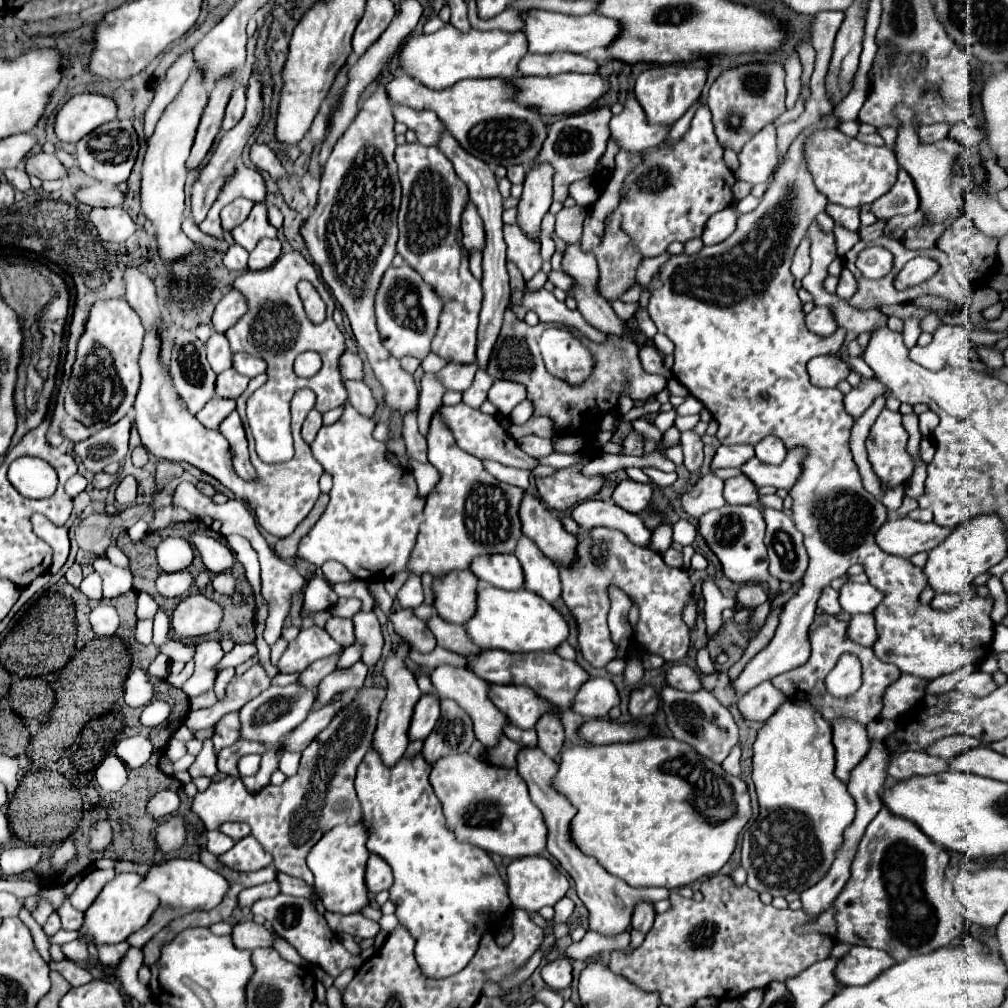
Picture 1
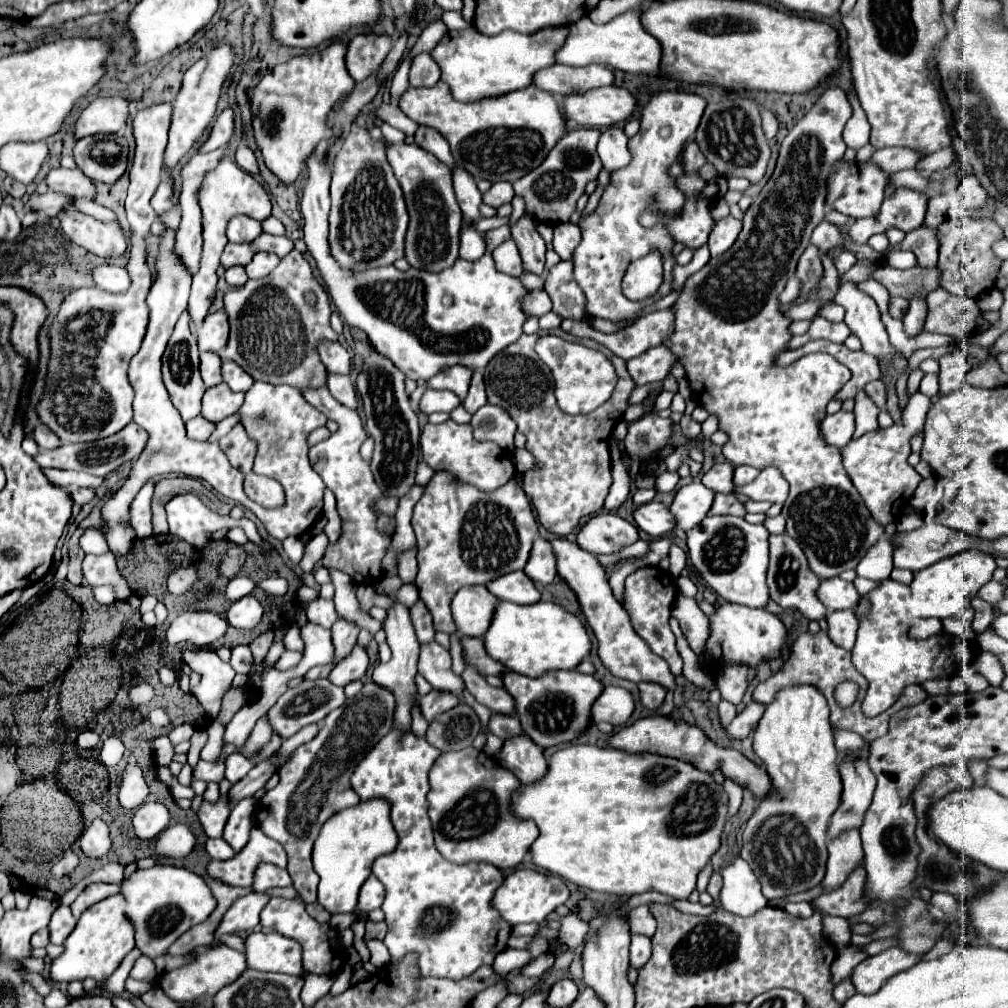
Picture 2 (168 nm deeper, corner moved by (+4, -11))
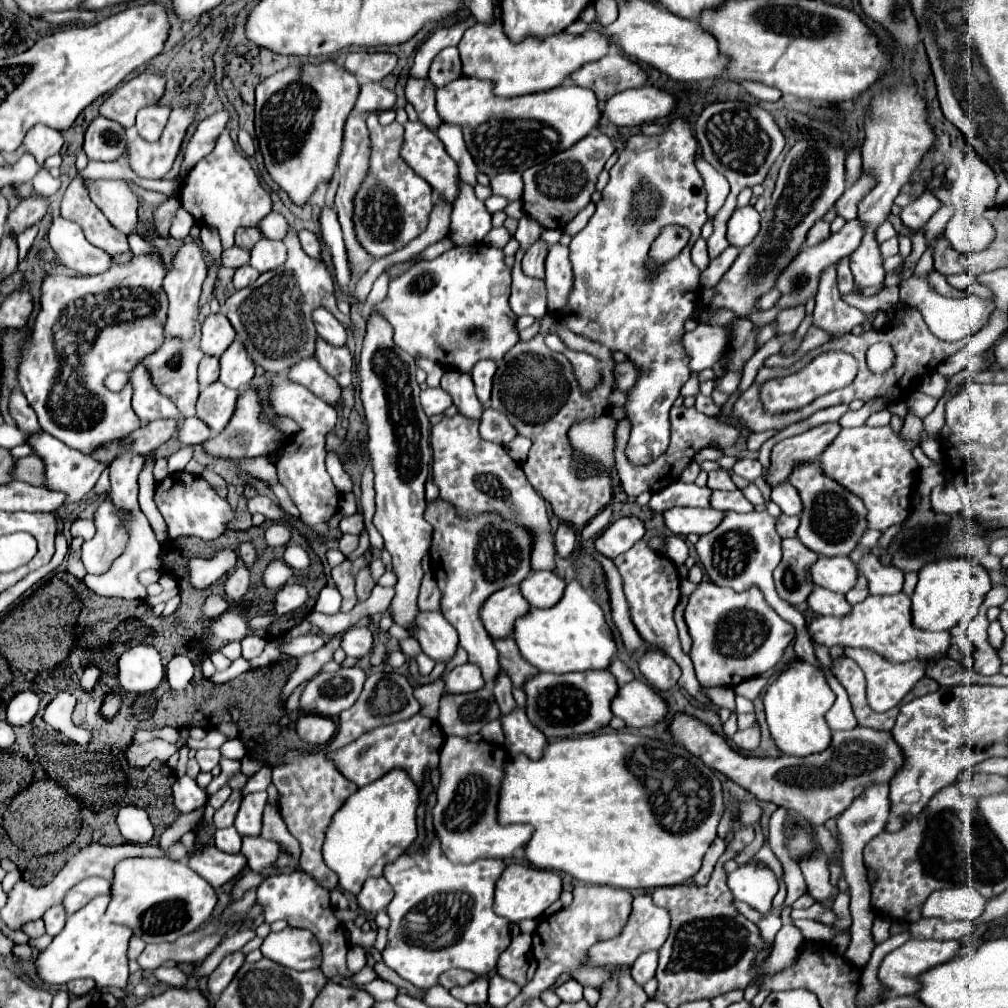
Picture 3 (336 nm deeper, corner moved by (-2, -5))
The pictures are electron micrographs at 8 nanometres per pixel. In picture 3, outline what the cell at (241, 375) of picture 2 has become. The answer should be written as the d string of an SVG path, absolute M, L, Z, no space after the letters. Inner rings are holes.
M234 341L220 357L220 381L230 389L246 389L254 377L254 365L244 347Z

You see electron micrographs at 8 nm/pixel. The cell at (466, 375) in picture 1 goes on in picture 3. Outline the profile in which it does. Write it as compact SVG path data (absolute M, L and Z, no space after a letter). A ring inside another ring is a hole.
M428 387L426 391L420 393L420 403L424 407L424 413L432 417L438 413L444 413L452 405L452 397L442 387L436 387L436 389Z

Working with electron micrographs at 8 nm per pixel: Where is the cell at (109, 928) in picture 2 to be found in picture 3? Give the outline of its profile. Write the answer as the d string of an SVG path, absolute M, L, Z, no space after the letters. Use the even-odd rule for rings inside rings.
M100 895L92 899L84 909L76 911L66 919L66 927L54 937L54 941L44 949L36 959L36 969L42 981L50 985L64 985L72 979L90 977L98 987L114 985L126 989L128 983L128 943L132 931L128 927L104 921L104 913L108 909L108 901L112 895Z

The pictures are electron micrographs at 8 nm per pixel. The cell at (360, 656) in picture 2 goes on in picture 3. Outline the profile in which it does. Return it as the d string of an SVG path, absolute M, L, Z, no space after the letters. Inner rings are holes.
M352 627L342 635L342 649L350 657L364 657L372 653L374 639L368 627Z

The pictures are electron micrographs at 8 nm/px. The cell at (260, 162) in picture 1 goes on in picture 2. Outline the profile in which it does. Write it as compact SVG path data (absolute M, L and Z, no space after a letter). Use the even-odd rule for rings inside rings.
M240 145L238 151L236 151L236 161L240 163L240 167L244 171L250 171L250 173L258 173L258 163L256 163L256 157L254 153L246 147L246 145Z

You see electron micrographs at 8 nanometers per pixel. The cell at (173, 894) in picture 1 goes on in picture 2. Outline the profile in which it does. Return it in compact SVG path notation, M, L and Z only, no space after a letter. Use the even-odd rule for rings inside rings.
M174 865L136 869L122 881L122 895L128 903L126 917L136 931L136 947L150 959L164 955L184 931L206 921L216 907L216 899L206 881L196 873Z

